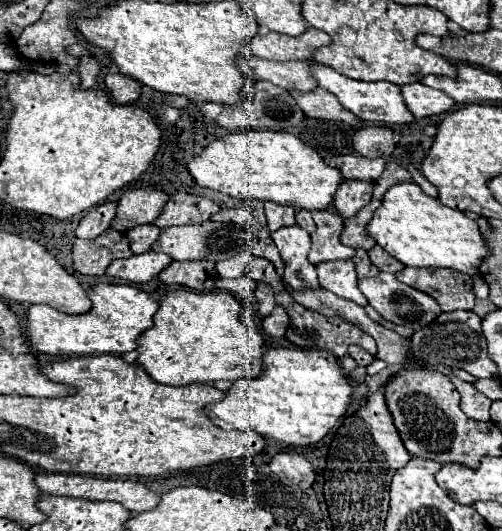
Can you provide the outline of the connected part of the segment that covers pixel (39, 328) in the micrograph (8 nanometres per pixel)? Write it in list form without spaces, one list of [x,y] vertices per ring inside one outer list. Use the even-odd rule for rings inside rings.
[[[97,284],[87,290],[93,308],[85,314],[61,314],[45,304],[27,308],[27,340],[33,350],[51,356],[91,356],[91,354],[125,354],[137,348],[135,340],[151,328],[159,304],[143,290],[127,284]]]

